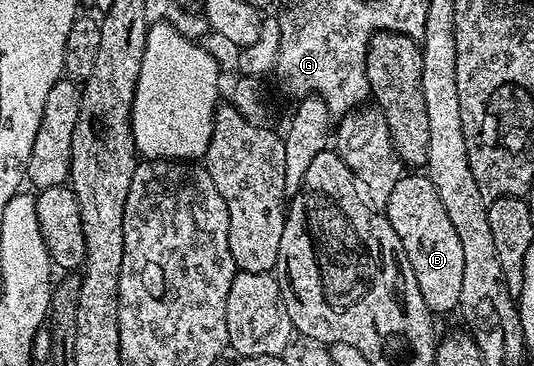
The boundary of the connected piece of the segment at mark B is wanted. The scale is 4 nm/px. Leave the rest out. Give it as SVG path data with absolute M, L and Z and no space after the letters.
M425 174L403 175L397 186L393 186L385 215L393 230L397 230L397 238L401 238L409 266L413 266L417 278L417 290L421 290L427 309L433 314L454 313L461 298L465 254L457 239L457 230L453 230L453 222L449 222L449 214L445 214L445 206L441 206L441 198L437 198L433 182Z

